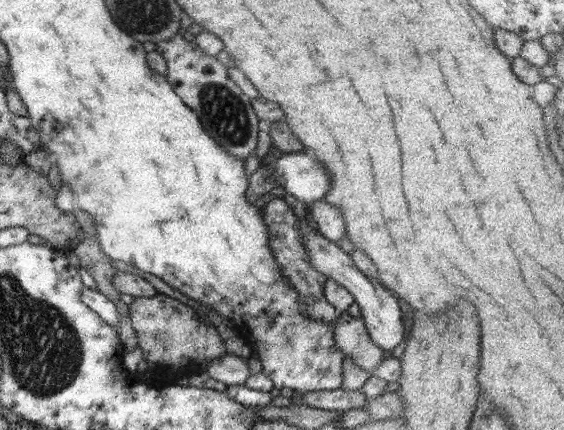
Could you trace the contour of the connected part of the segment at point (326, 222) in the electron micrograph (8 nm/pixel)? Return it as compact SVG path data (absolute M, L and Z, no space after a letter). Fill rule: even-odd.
M324 199L309 204L309 217L318 232L329 241L339 242L346 235L345 219L341 212Z

